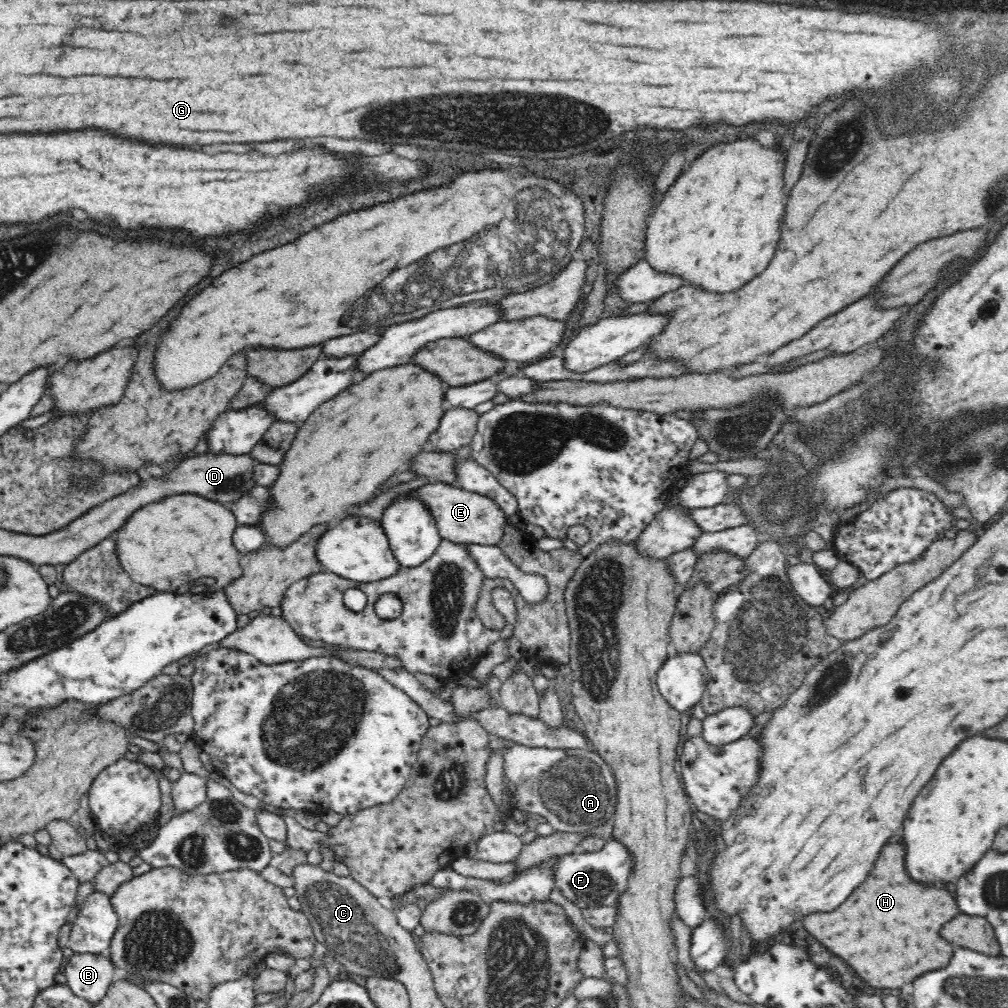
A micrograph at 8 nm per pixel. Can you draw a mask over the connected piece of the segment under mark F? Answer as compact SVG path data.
M613 840L605 844L600 852L573 853L560 857L556 864L552 864L550 873L556 889L582 910L599 906L615 906L618 896L626 891L626 882L632 872L632 860L626 846L620 841Z

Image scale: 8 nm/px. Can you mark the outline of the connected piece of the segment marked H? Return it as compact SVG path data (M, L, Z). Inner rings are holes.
M886 844L876 860L868 880L858 886L852 896L834 912L810 914L804 918L804 928L832 954L842 958L856 974L872 988L902 988L924 972L944 968L952 956L952 946L940 938L940 928L960 914L956 900L942 888L916 884L904 868L904 848L900 844Z

